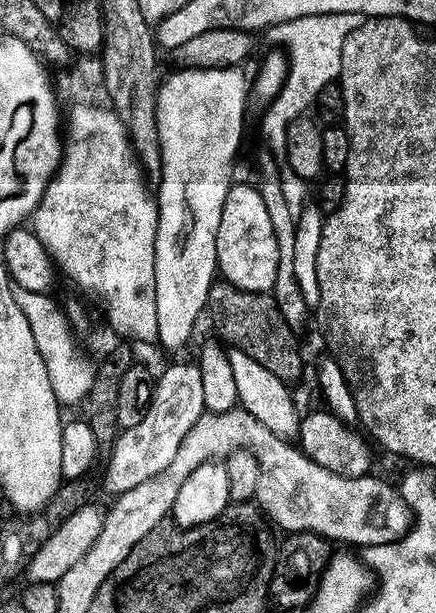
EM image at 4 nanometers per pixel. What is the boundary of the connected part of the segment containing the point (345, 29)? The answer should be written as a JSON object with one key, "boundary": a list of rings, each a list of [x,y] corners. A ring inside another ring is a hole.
{"boundary":[[[334,16],[305,17],[302,20],[289,21],[288,24],[272,26],[266,32],[269,42],[286,49],[289,75],[286,85],[292,91],[307,90],[312,97],[318,98],[332,83],[341,79],[343,70],[344,44],[350,35],[351,27],[345,19]]]}

